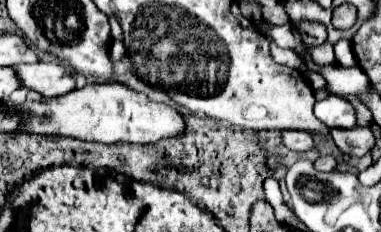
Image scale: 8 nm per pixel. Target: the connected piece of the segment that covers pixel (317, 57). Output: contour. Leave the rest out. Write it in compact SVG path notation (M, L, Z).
M322 44L322 46L306 46L306 50L308 50L308 54L312 56L312 60L314 60L314 64L316 66L334 66L334 64L338 64L336 62L336 58L334 58L334 50L332 50L332 46L330 44Z

